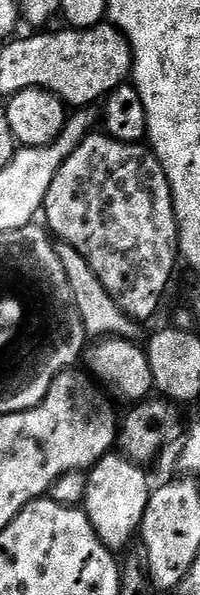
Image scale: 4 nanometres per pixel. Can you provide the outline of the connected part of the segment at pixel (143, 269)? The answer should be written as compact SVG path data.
M92 132L78 145L76 152L72 152L72 156L68 156L68 160L64 160L64 164L60 164L60 172L56 172L56 176L48 188L44 218L45 214L46 220L44 222L48 227L49 233L58 242L66 242L72 248L76 248L76 252L80 252L80 256L84 256L88 268L92 268L92 272L96 272L100 284L104 284L104 288L111 294L118 307L128 317L133 318L139 324L145 324L161 308L161 294L170 286L170 277L174 274L174 265L179 265L180 255L178 253L178 229L176 228L174 209L172 208L172 200L170 199L170 185L164 176L164 170L160 168L156 156L149 148L137 142L121 142L110 137L105 132Z

